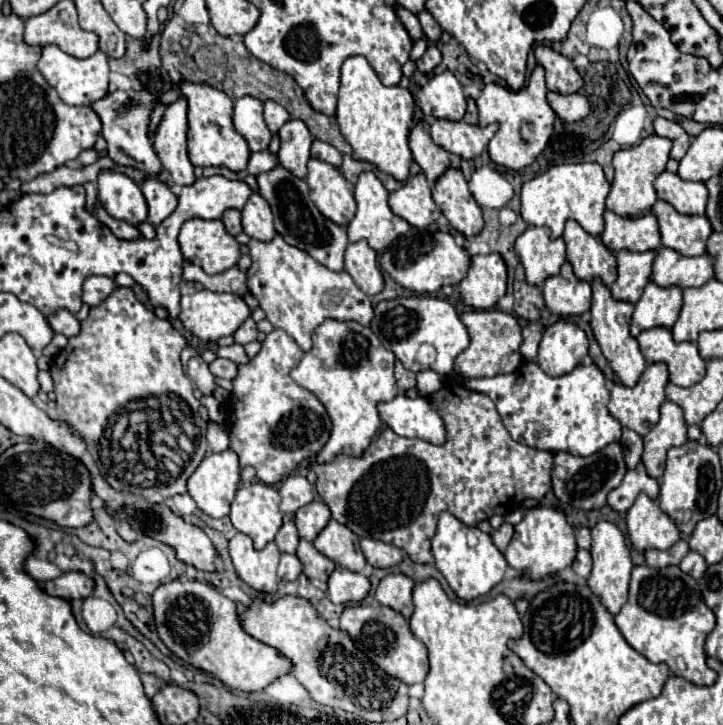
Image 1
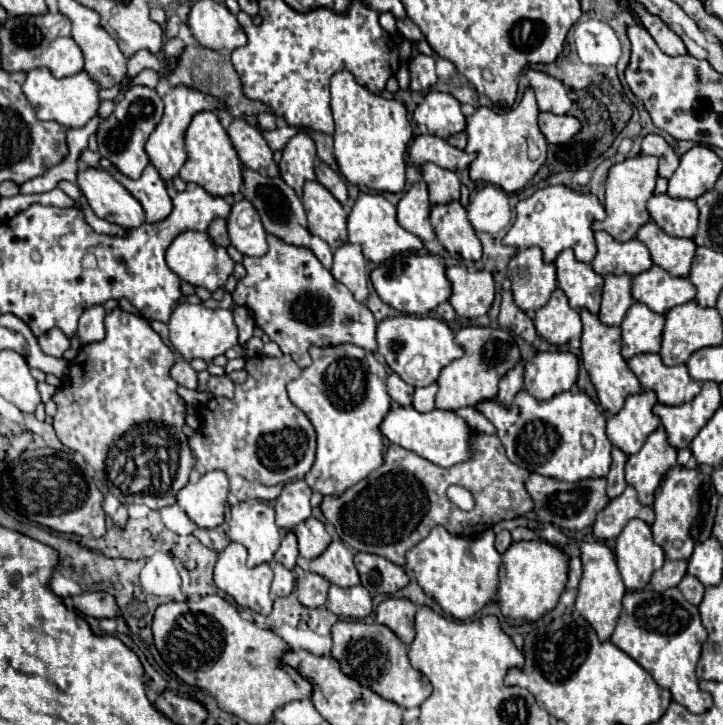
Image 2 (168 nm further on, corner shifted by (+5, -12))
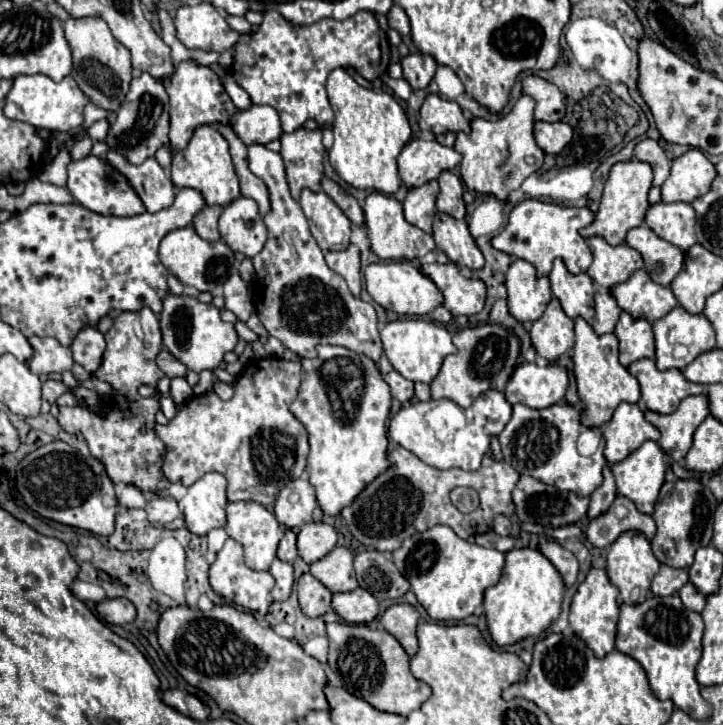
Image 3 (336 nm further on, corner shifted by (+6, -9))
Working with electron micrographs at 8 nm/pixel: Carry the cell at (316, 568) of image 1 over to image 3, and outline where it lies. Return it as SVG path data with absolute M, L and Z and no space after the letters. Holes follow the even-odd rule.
M304 573L298 579L296 591L298 591L298 601L300 601L300 607L302 607L304 615L320 617L330 609L330 599L332 599L330 589L326 585L322 585L310 573Z

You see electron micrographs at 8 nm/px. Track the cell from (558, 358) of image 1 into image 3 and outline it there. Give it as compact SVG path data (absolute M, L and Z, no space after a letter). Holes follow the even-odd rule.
M522 363L514 369L504 393L512 405L524 403L532 409L544 409L562 401L566 389L566 367L556 363L548 363L544 367L536 363Z

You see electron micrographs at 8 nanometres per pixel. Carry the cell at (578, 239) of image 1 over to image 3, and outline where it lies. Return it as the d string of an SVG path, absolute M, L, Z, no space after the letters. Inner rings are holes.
M562 259L554 261L550 271L552 295L562 303L568 317L584 317L588 323L594 319L594 281L588 273L570 273Z

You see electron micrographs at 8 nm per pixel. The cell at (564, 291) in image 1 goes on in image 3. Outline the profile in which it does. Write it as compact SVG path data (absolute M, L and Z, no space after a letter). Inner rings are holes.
M552 299L544 315L530 329L534 349L548 361L556 361L574 345L574 321L564 313L558 299Z

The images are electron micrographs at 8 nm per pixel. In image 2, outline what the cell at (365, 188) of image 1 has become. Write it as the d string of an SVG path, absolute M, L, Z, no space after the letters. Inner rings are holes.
M365 192L359 194L355 206L351 208L347 230L349 230L349 242L359 244L363 248L363 256L375 264L385 262L393 254L423 248L423 240L419 236L415 236L399 226L395 206L391 202L387 202L381 194L365 194Z

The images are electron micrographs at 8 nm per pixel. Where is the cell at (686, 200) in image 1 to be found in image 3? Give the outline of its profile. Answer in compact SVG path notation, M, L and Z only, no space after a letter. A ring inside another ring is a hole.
M656 203L646 211L646 225L662 239L680 249L696 243L696 211L690 203Z

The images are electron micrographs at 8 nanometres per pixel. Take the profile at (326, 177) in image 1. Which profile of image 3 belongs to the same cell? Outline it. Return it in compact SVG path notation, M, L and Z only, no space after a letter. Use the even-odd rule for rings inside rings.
M302 189L302 197L300 197L300 207L310 223L310 231L314 235L314 239L318 241L322 251L340 251L346 249L350 245L350 219L342 213L342 209L324 193L324 191L310 191L310 189Z

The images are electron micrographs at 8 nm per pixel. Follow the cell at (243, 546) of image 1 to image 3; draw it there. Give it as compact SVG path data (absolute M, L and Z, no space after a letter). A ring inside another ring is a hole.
M228 539L224 543L224 547L216 555L216 561L210 565L210 585L228 603L244 607L246 611L258 611L260 615L266 615L268 607L272 603L270 591L274 587L274 577L268 571L254 571L254 569L246 567L242 545L234 539Z

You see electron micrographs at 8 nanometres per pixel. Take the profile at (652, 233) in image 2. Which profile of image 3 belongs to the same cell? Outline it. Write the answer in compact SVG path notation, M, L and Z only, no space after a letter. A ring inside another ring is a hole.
M646 225L630 229L626 235L626 245L642 253L648 275L660 285L670 285L672 279L682 271L684 251L670 241L658 237Z

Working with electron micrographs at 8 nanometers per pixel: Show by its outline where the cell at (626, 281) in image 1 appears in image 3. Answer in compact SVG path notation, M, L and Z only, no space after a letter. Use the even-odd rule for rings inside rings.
M608 289L606 291L598 291L594 295L594 303L596 303L596 315L594 315L594 321L592 321L594 331L598 335L612 333L622 309L618 307L616 299L612 297L612 293Z

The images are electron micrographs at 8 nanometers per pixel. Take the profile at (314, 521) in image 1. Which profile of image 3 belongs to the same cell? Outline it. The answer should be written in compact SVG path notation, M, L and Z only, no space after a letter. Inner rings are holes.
M312 521L300 527L298 531L298 555L306 563L314 563L328 555L336 547L338 535L336 529L322 521Z

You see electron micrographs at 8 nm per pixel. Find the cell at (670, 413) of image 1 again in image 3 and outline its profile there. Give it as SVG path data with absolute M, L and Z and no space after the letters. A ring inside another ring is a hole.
M646 441L624 461L612 465L618 495L626 495L642 513L652 513L658 491L664 483L668 459L656 441Z

